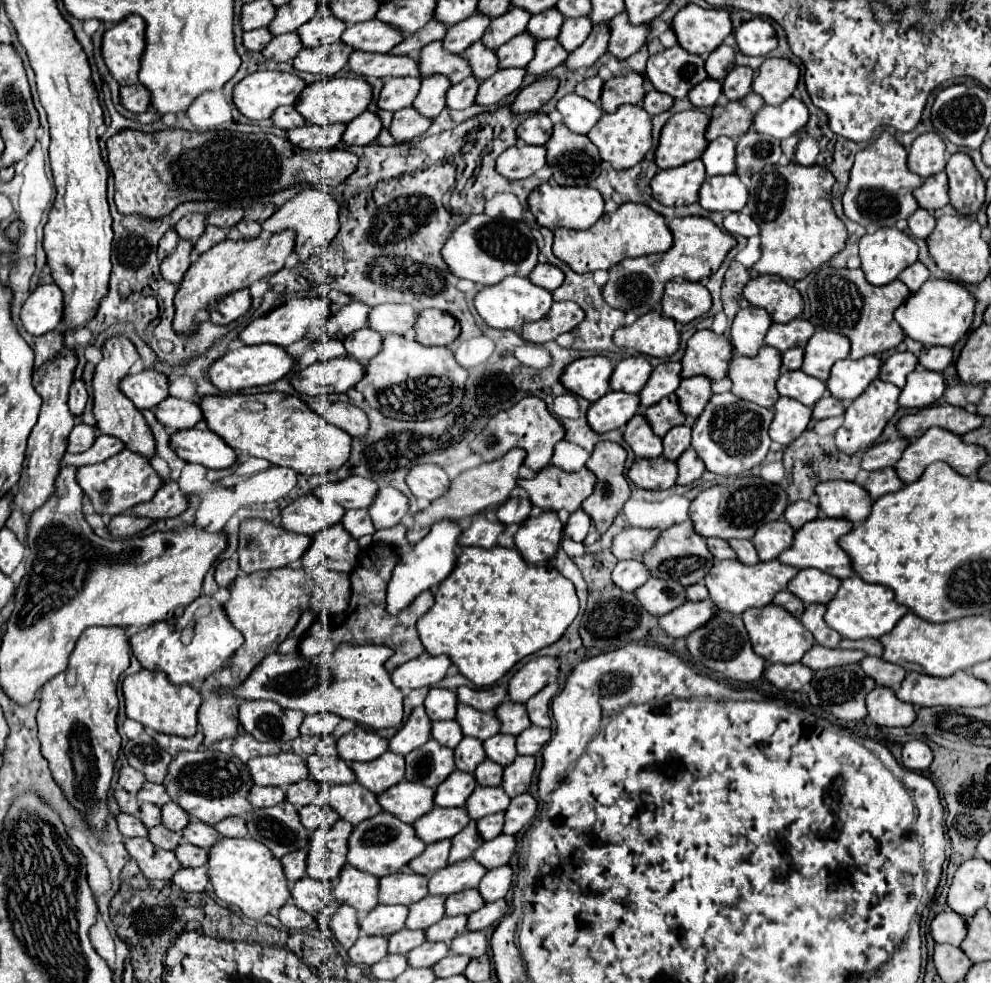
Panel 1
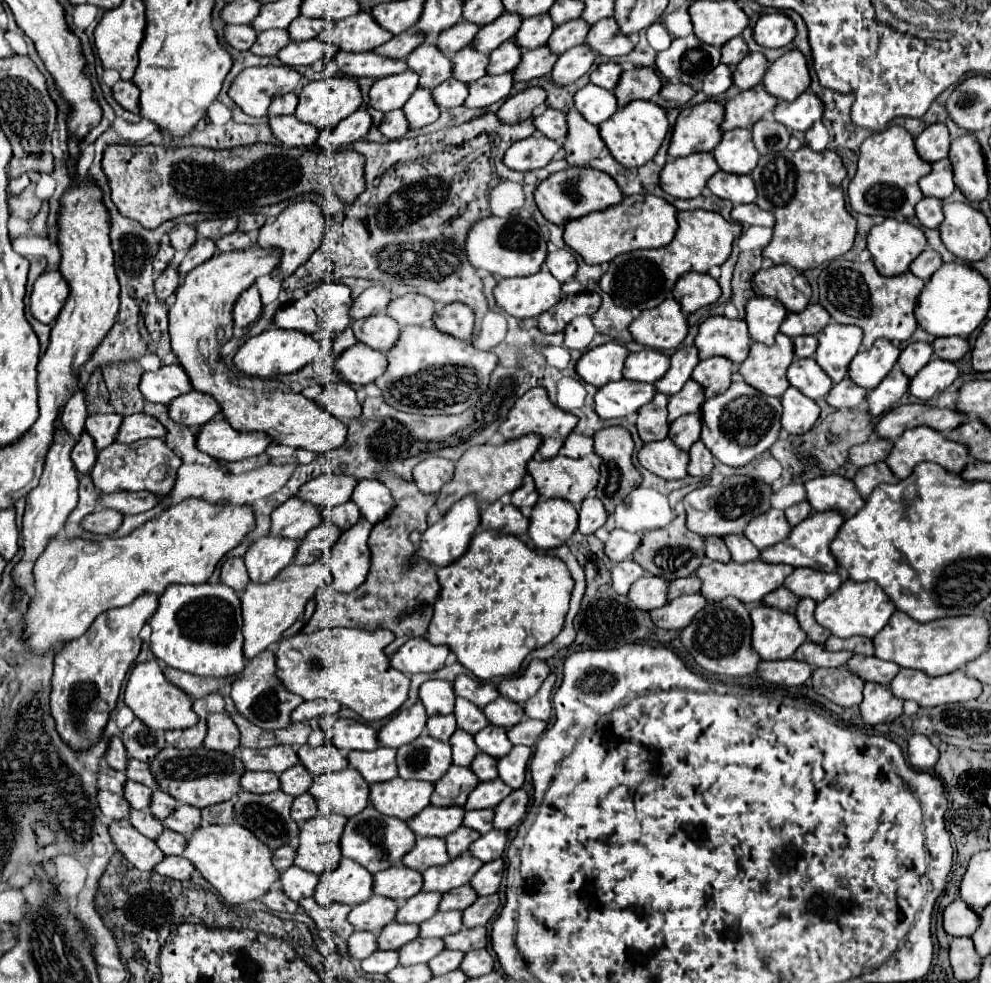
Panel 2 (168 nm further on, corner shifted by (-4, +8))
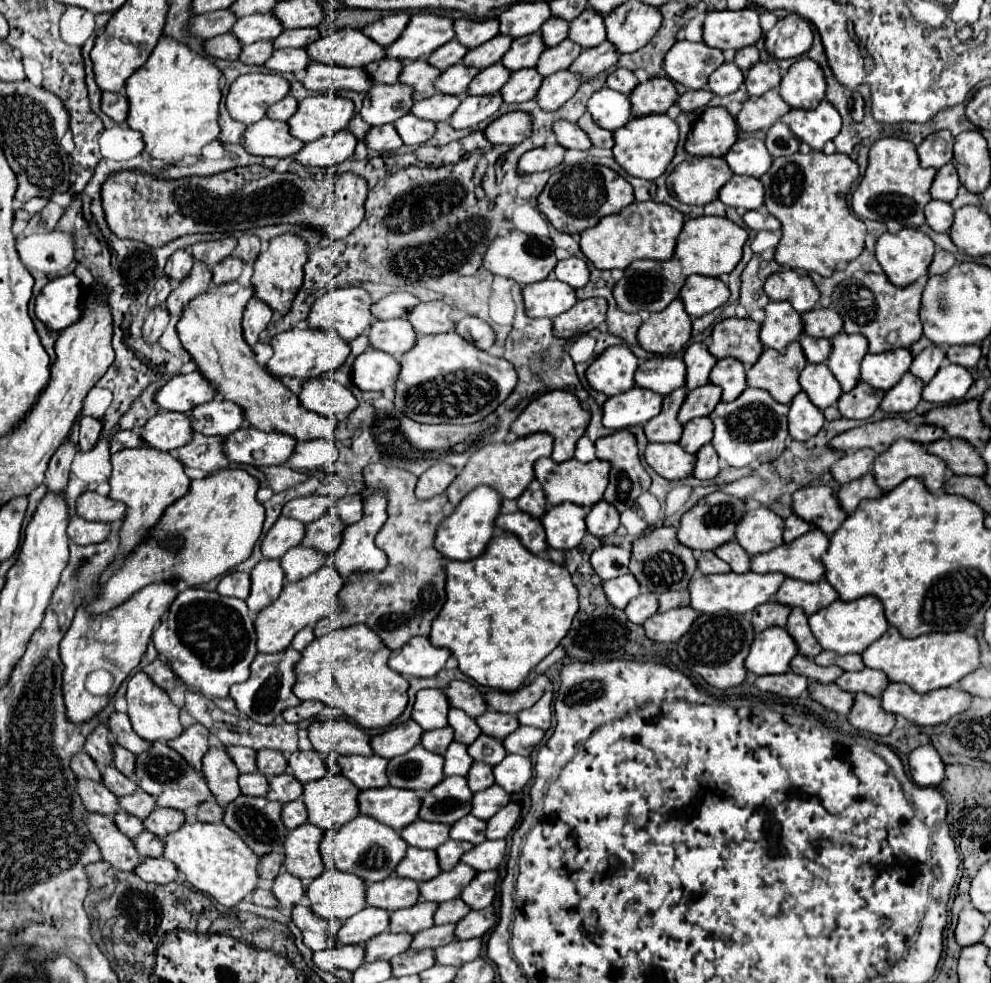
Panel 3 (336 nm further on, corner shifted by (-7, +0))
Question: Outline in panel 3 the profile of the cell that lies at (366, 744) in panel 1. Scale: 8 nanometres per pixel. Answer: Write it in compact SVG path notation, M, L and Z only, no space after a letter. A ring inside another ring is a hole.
M346 719L314 721L308 737L316 751L328 755L372 755L370 735Z

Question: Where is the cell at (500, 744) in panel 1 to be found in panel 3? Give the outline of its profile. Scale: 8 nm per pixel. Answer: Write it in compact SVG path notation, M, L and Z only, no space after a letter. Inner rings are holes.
M480 735L470 747L468 753L474 757L474 761L484 761L488 765L498 765L508 753L502 745L502 741L490 737L490 735Z

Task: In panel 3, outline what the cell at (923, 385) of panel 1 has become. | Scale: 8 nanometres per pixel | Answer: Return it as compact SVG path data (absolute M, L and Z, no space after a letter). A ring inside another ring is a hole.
M944 363L930 383L922 389L922 399L942 405L948 401L958 401L966 395L972 385L972 375L968 369L958 367L954 363Z

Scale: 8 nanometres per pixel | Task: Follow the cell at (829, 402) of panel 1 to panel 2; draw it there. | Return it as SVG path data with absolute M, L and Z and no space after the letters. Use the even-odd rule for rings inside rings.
M845 377L841 383L833 385L833 389L827 395L827 403L833 405L835 409L853 409L865 403L867 389L855 385L849 377Z

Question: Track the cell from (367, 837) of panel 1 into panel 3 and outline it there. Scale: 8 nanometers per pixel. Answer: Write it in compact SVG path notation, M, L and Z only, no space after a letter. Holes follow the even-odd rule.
M358 815L350 823L342 825L340 829L334 831L332 839L334 839L332 867L338 871L354 873L366 883L376 883L394 875L396 865L406 857L406 851L408 851L408 843L402 839L402 835L396 829L368 815Z

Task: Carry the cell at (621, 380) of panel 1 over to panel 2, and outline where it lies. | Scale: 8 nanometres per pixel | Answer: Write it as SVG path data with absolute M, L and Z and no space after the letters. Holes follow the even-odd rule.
M643 349L627 357L623 377L631 381L655 383L667 373L667 369L669 369L669 355L655 349Z

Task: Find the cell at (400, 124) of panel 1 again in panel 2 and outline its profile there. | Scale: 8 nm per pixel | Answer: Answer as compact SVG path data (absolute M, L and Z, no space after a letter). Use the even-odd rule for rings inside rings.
M397 109L397 111L385 113L385 115L383 115L383 121L379 123L379 131L381 131L387 139L401 139L401 137L409 131L409 125L407 125L407 119L405 119L403 111Z

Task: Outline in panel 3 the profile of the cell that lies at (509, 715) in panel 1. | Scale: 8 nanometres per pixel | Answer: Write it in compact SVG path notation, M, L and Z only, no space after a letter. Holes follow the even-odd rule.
M492 709L486 711L482 717L476 717L476 723L480 725L482 733L486 733L490 737L496 737L496 739L504 739L520 727L520 723L514 715L492 711Z

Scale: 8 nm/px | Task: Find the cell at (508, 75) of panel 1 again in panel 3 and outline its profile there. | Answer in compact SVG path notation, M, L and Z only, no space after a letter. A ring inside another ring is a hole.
M500 93L494 95L468 95L456 113L452 115L452 127L454 129L468 129L472 125L478 125L480 121L492 117L502 105Z

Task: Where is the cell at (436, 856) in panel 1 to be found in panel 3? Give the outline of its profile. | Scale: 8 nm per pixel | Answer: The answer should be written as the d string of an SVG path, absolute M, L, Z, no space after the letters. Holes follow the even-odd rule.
M408 847L406 857L396 867L398 877L408 877L418 883L434 879L440 871L442 869L440 869L436 851L424 851L418 847Z

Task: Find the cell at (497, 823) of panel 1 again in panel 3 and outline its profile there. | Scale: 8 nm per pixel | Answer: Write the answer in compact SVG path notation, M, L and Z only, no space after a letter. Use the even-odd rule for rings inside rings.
M466 815L466 817L462 817L462 821L456 821L452 825L450 837L456 841L470 841L472 845L478 845L478 843L486 841L486 821L474 817L474 815Z

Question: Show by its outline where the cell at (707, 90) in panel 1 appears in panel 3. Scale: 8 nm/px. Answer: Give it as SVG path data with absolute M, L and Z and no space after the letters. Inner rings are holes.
M724 51L724 55L726 65L722 65L722 69L716 69L708 79L708 89L718 97L738 91L738 87L744 83L742 71L734 65L734 51Z

